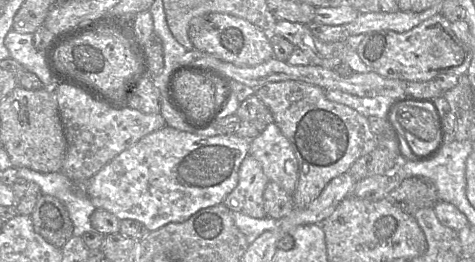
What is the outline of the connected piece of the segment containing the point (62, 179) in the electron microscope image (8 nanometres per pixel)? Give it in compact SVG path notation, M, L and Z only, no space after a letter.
M25 167L17 168L17 176L37 184L41 194L54 196L65 205L73 223L74 236L82 237L83 234L93 230L90 217L96 208L85 193L85 183L74 183L61 172L41 173Z

